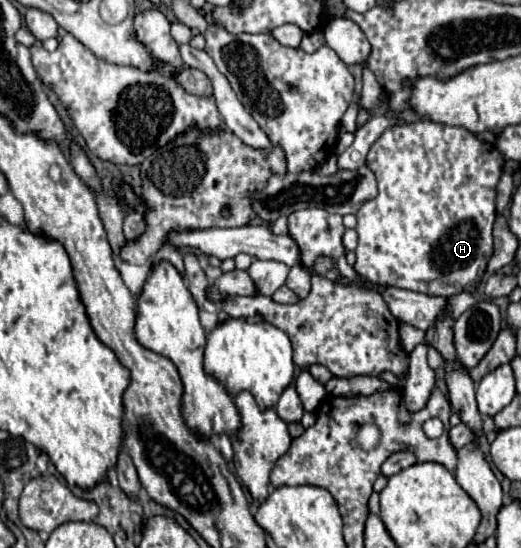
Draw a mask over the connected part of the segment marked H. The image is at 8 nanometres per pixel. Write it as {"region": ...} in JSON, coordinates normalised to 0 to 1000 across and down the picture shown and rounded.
{"region":[[[797,221],[789,228],[754,228],[754,232],[739,235],[731,243],[731,250],[712,265],[708,283],[704,283],[704,305],[724,323],[727,352],[720,363],[701,367],[693,374],[693,381],[685,385],[685,414],[681,418],[689,425],[689,447],[681,454],[681,462],[685,462],[681,495],[716,516],[804,531],[804,535],[820,535],[820,538],[873,538],[893,527],[916,531],[916,520],[927,509],[927,498],[935,487],[935,473],[942,469],[942,407],[950,403],[950,341],[954,341],[958,323],[965,316],[965,294],[969,290],[965,290],[962,276],[946,261],[931,261],[931,257],[916,254],[904,239],[896,239],[889,232],[843,232],[843,224]]]}

